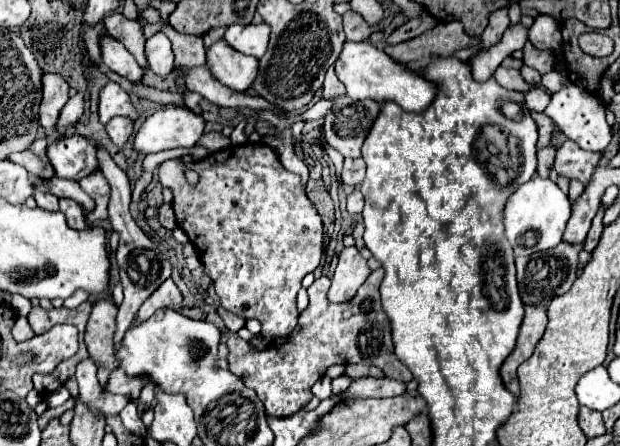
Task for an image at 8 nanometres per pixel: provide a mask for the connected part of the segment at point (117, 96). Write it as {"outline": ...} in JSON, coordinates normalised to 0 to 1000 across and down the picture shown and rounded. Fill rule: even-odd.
{"outline":[[[174,182],[161,200],[161,271],[171,280],[184,258],[200,258],[200,262],[223,262],[216,235],[210,231],[206,209],[187,191],[184,182]]]}

